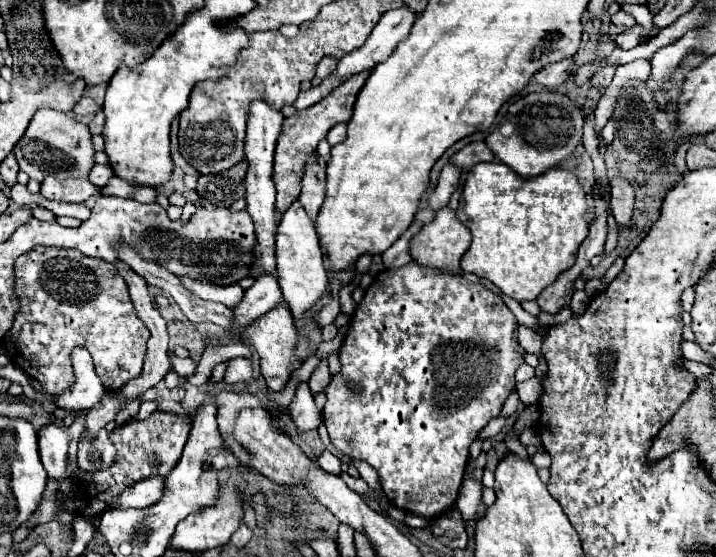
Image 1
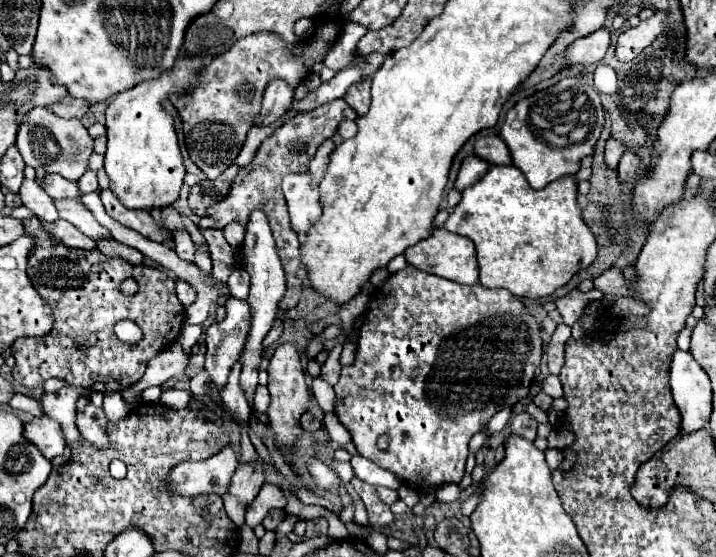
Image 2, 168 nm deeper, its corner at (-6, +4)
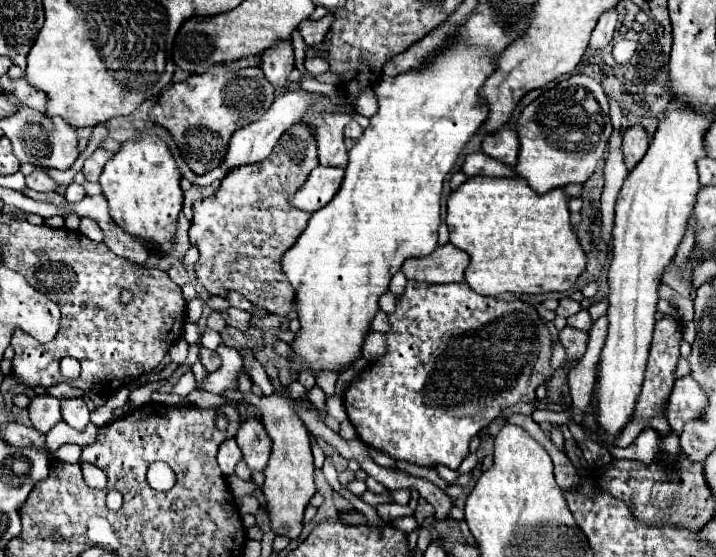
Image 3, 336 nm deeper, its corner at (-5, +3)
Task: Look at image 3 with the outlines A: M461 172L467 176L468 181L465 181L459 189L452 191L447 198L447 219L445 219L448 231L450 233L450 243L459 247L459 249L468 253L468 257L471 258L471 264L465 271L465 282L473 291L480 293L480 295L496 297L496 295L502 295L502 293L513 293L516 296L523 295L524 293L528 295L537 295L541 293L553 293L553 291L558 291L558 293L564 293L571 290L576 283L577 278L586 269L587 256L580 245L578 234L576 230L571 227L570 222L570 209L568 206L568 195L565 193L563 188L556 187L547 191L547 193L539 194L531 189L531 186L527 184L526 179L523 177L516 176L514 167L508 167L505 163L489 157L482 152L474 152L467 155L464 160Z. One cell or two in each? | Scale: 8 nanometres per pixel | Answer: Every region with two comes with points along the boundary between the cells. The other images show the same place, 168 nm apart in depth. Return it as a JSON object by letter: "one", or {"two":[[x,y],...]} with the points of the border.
{"A":{"two":[[516,176],[476,175],[468,178]]}}

